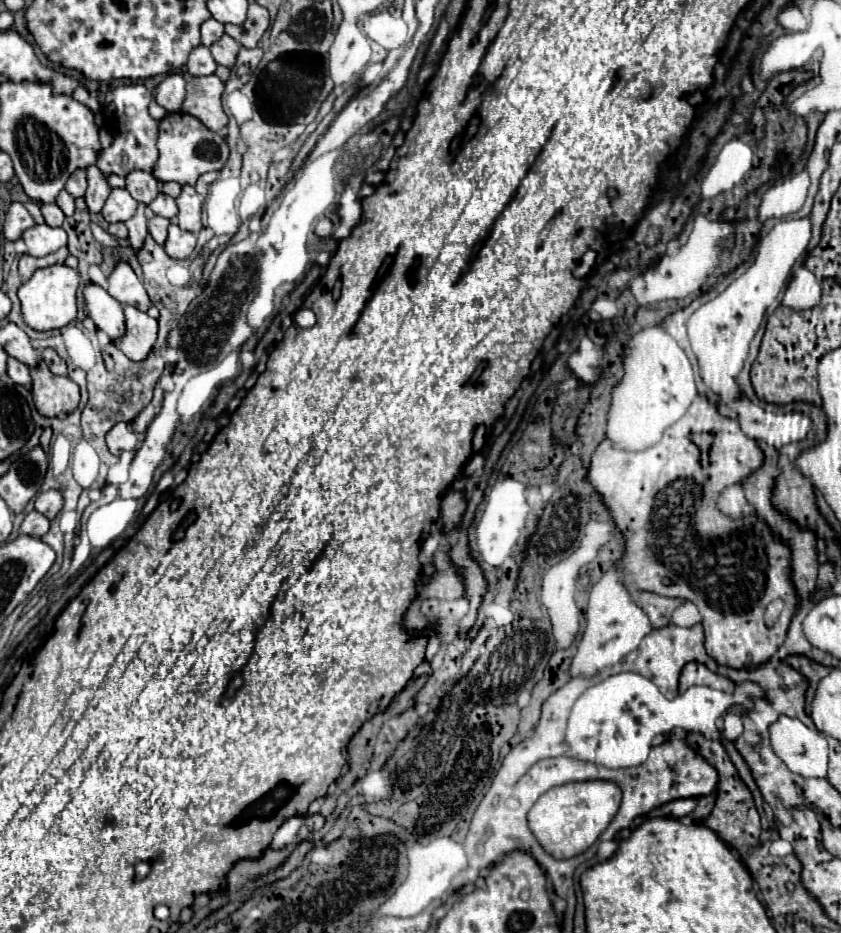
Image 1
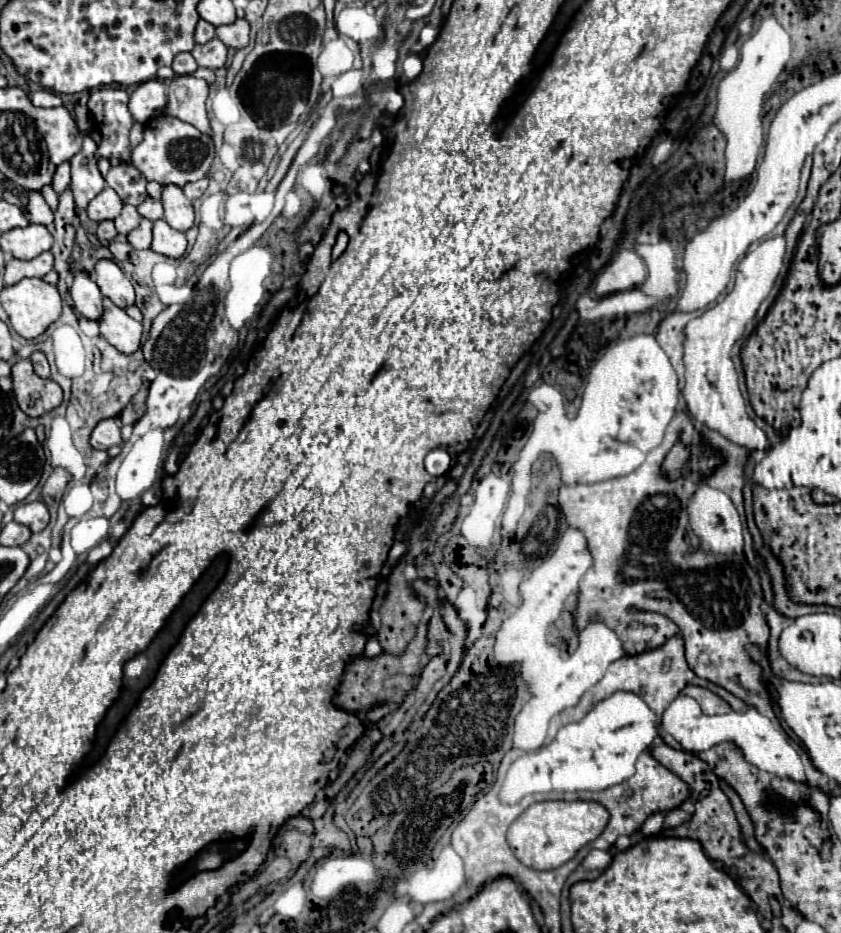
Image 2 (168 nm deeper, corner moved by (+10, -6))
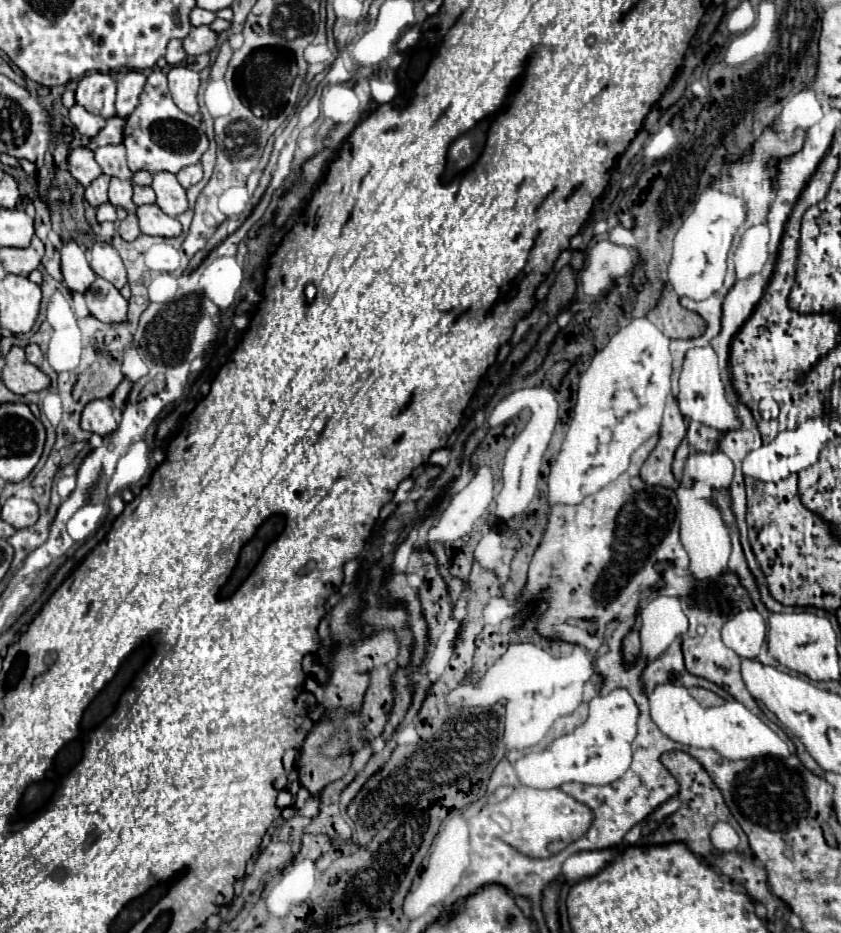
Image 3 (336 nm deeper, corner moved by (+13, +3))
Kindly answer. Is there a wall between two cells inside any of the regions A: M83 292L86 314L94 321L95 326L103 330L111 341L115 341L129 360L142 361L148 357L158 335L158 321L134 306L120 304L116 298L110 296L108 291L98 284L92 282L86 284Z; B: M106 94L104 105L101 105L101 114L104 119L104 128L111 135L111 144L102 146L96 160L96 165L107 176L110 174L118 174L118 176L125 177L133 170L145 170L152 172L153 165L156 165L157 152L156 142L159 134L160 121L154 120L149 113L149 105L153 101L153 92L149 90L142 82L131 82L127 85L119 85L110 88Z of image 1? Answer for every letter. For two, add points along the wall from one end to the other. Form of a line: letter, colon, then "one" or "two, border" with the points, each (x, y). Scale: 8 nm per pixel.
A: two, border (123, 305), (124, 330), (123, 334), (115, 341)
B: one

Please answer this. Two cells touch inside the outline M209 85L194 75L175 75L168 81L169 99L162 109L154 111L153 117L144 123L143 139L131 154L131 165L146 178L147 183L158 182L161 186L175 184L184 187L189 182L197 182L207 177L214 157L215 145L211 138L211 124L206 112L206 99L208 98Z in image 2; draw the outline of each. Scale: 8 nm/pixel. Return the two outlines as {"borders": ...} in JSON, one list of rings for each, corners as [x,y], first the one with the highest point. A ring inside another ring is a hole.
{"borders":[[[[175,75],[168,81],[169,99],[153,117],[169,115],[191,124],[203,134],[211,135],[211,124],[206,112],[209,85],[194,75]]],[[[169,115],[152,117],[143,126],[143,139],[133,147],[131,165],[141,172],[147,183],[158,182],[163,187],[168,184],[184,187],[189,182],[207,177],[216,155],[211,135],[203,134],[191,124]]]]}

